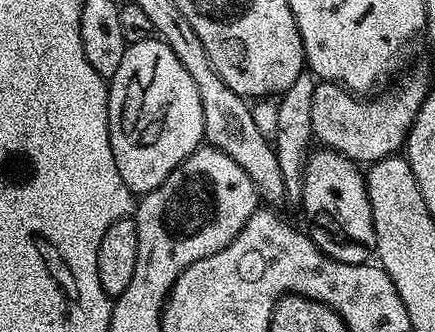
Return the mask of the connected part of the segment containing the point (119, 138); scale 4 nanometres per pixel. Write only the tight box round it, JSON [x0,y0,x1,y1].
[106,36,204,196]

